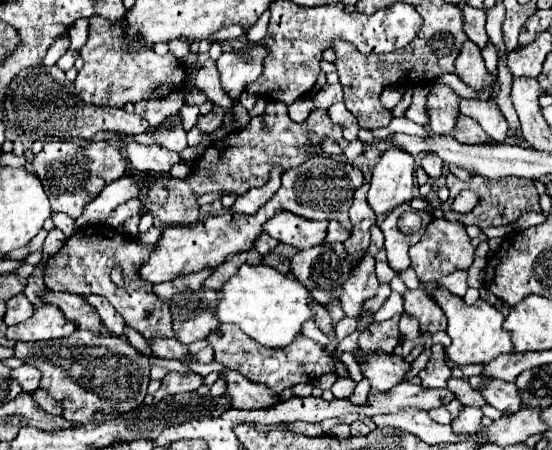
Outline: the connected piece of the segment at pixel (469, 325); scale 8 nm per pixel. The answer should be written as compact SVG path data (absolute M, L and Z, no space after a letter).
M437 287L437 289L433 289L433 291L423 289L423 291L427 291L427 295L431 295L431 297L435 299L435 303L437 303L437 305L443 309L443 313L447 315L447 321L449 321L449 323L447 323L447 335L451 337L451 345L445 347L445 353L447 353L447 357L449 357L453 363L457 363L457 365L489 363L489 361L495 359L499 353L509 353L509 351L513 351L513 347L511 347L511 333L501 327L503 315L501 315L493 305L489 305L489 303L483 301L483 299L477 299L473 305L467 305L467 303L463 301L463 297L453 295L453 293L451 293L449 289L445 289L445 287Z

